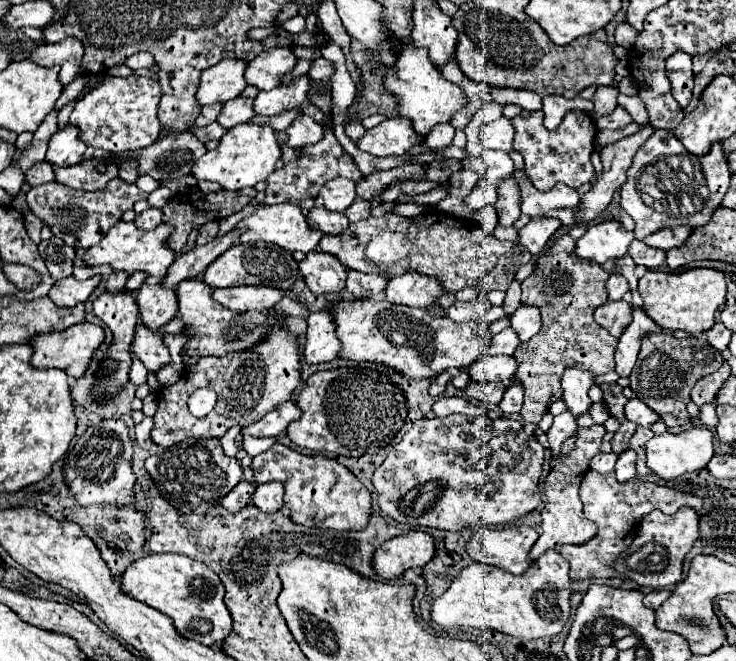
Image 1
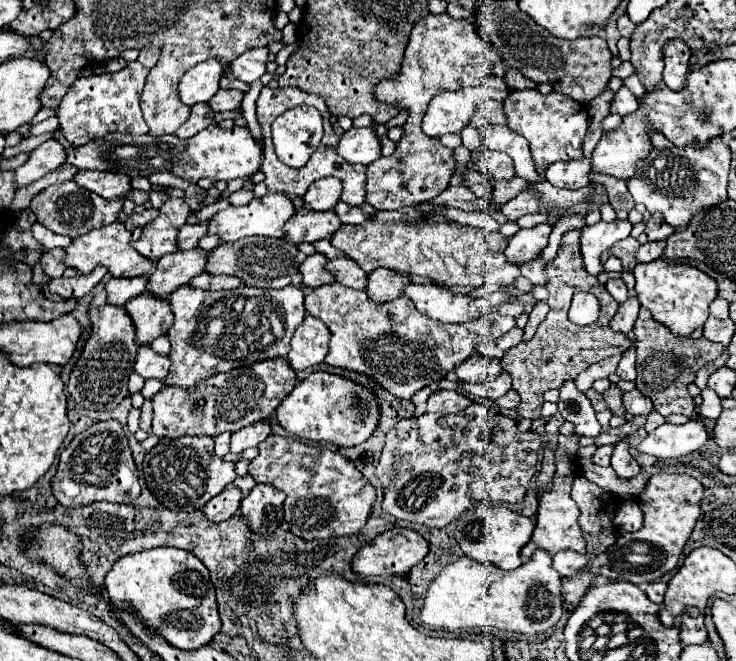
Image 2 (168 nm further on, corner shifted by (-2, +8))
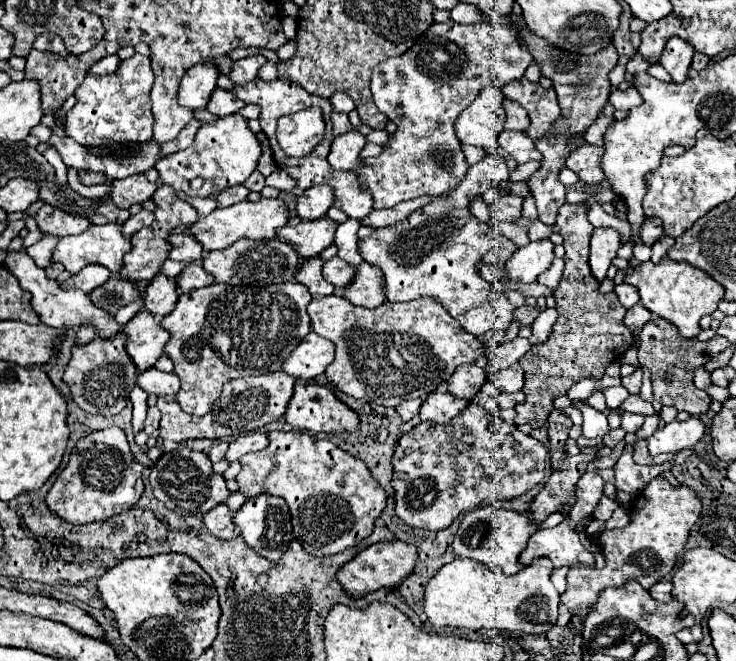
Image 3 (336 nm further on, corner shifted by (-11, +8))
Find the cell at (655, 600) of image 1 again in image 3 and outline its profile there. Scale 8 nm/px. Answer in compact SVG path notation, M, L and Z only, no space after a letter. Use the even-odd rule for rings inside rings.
M659 581L659 583L655 583L655 585L649 589L649 593L651 593L651 597L653 597L655 601L667 603L667 601L673 599L673 597L671 597L671 583L669 583L669 581Z

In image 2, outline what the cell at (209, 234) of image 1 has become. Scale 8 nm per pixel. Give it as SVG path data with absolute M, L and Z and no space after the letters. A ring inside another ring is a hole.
M206 223L184 225L178 231L178 251L188 251L188 249L196 247L204 235L206 235Z

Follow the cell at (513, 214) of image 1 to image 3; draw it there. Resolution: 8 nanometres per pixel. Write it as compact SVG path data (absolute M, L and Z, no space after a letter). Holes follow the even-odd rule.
M501 153L485 155L479 163L469 167L465 179L457 189L447 193L447 199L435 199L421 213L417 211L397 225L375 229L371 237L359 241L361 257L371 265L379 265L385 275L387 301L395 303L431 297L473 335L499 329L505 331L511 325L517 307L505 297L503 289L495 291L495 287L489 287L475 269L475 263L489 251L489 243L481 239L487 225L479 223L477 217L469 213L469 197L483 195L499 181L508 181L509 175L509 167Z

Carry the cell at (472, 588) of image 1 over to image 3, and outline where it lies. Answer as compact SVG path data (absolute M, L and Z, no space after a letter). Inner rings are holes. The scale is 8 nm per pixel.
M539 557L517 575L503 575L485 563L461 559L443 565L425 585L425 613L435 627L459 629L505 629L523 633L547 633L557 625L561 595L551 583L551 559Z

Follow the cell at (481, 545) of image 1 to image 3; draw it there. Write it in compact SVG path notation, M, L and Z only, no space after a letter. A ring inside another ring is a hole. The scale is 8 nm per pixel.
M493 505L477 507L477 509L465 513L465 517L459 525L459 531L455 535L455 541L453 541L453 551L459 557L469 557L469 559L481 561L493 569L499 569L505 575L515 575L521 569L519 555L525 549L531 533L542 528L553 528L561 521L563 521L561 513L553 513L541 525L537 525L531 521L531 517L517 513L517 511L509 511L509 509L501 509L501 507L495 509Z

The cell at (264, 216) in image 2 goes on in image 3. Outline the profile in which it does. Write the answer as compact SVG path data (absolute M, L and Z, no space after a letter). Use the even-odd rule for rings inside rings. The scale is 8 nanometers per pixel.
M261 199L257 203L251 201L241 201L225 209L213 209L207 217L201 217L197 223L191 225L191 233L195 235L197 241L201 241L205 251L213 249L225 249L233 245L237 239L273 239L277 237L277 229L287 225L289 221L289 207L285 205L283 199Z

